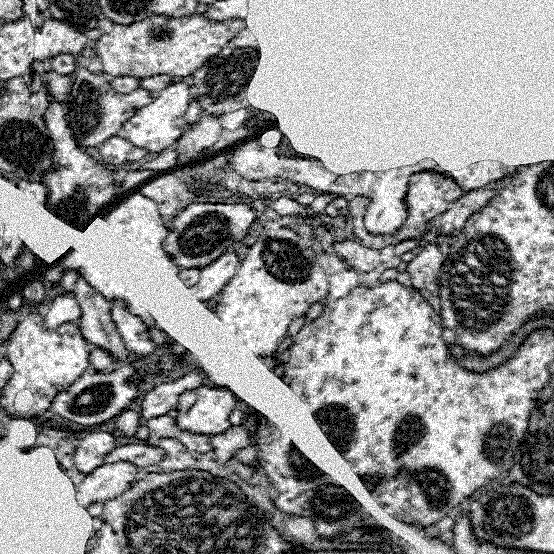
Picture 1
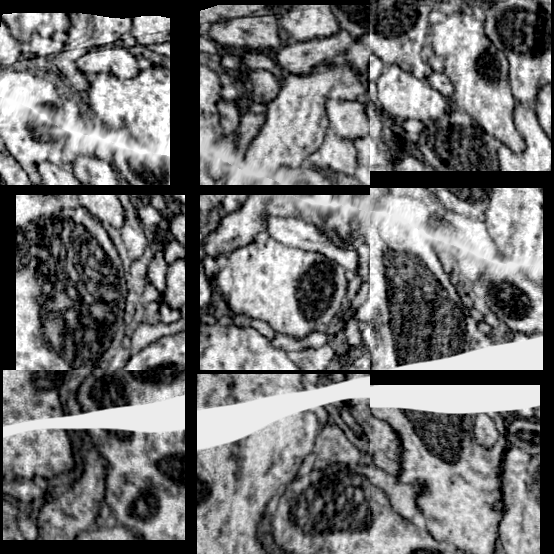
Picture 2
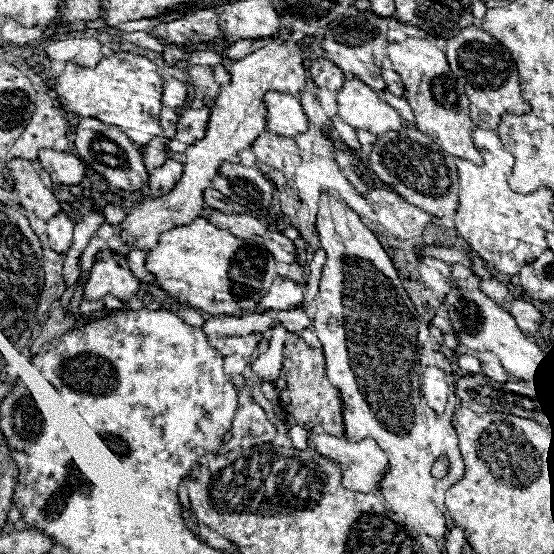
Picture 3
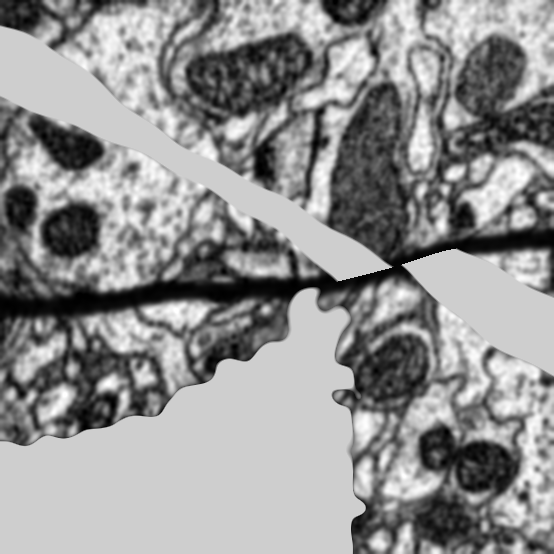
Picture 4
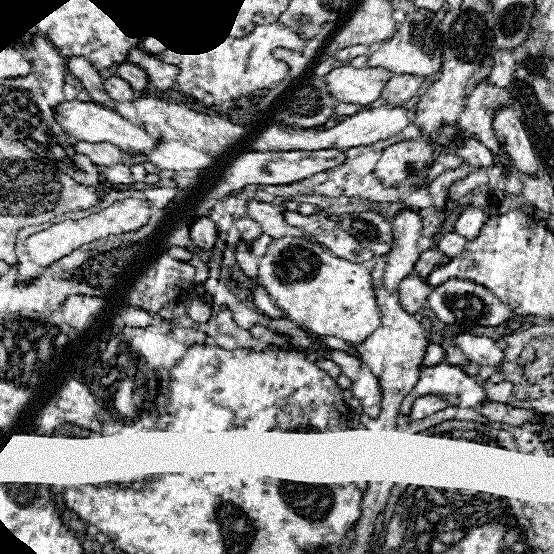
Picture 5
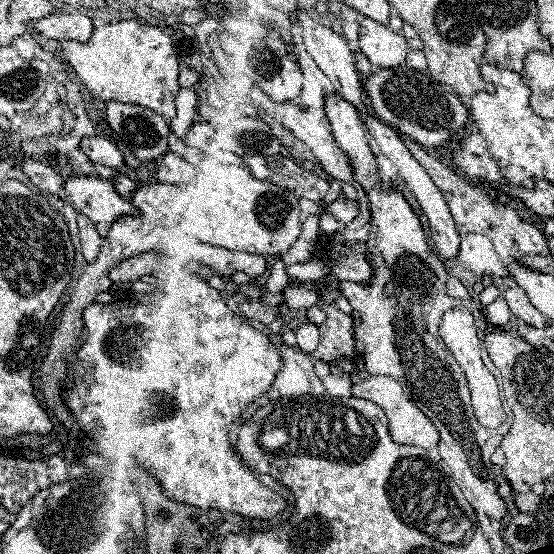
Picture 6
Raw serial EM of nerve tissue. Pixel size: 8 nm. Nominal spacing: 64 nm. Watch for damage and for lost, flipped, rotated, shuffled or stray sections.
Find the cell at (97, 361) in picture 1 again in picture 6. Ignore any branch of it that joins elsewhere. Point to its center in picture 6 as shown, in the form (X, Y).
(198, 136)

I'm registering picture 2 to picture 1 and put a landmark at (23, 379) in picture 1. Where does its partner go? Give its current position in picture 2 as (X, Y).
(130, 91)

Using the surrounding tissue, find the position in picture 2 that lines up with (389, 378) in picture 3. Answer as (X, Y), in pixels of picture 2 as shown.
(438, 422)

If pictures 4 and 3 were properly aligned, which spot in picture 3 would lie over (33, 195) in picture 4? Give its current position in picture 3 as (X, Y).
(43, 428)

